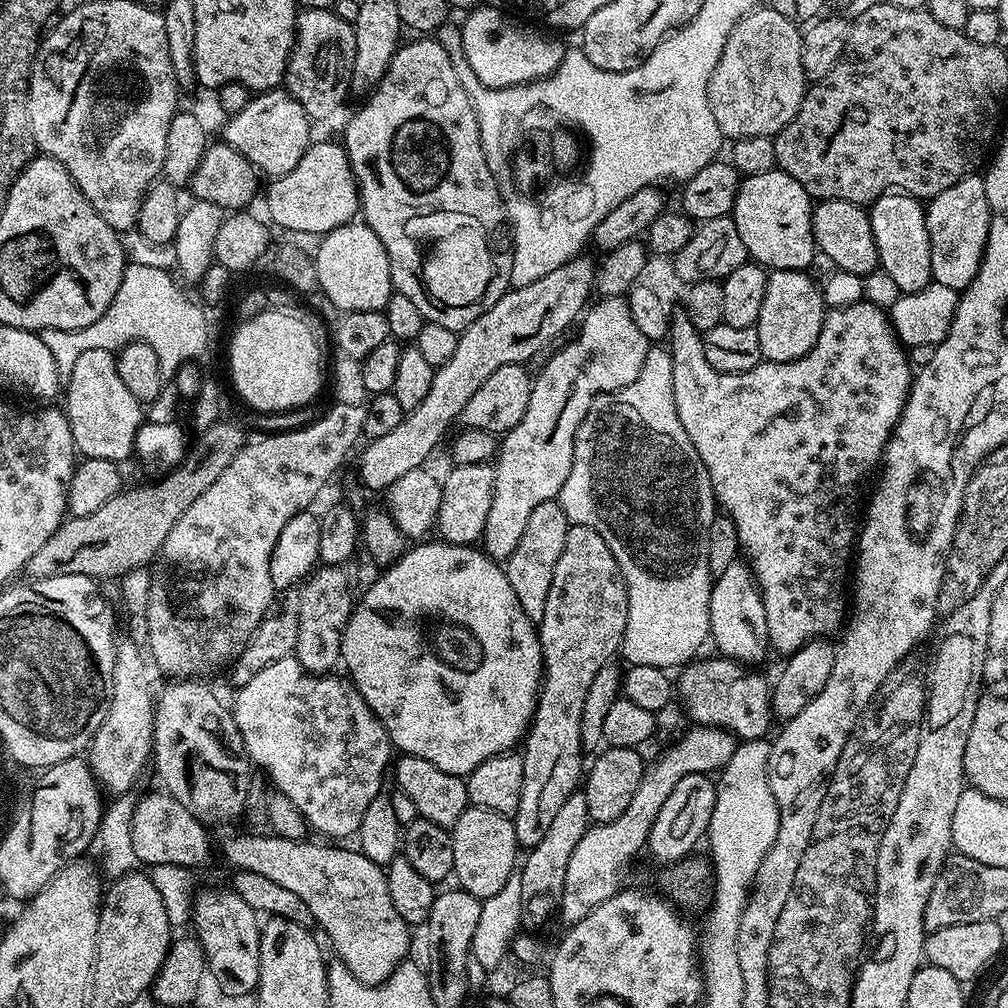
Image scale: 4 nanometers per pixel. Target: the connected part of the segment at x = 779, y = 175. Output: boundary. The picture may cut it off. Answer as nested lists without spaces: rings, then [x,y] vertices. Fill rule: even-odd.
[[[771,168],[766,174],[754,174],[741,179],[740,189],[730,213],[738,226],[742,242],[746,242],[749,257],[768,270],[811,269],[812,259],[817,259],[818,249],[812,233],[814,201],[790,174]]]

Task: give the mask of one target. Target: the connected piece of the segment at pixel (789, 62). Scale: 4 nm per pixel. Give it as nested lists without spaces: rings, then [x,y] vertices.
[[[761,6],[730,30],[722,58],[718,58],[714,74],[710,74],[708,101],[720,132],[735,142],[755,136],[775,137],[798,114],[805,91],[802,32],[797,21],[787,20],[778,10]]]

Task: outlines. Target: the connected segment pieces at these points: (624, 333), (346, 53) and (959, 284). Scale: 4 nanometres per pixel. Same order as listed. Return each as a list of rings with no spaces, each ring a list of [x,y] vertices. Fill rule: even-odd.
[[[605,296],[597,301],[597,304],[595,301],[583,313],[575,329],[576,337],[569,344],[561,343],[561,348],[545,362],[544,369],[538,374],[535,373],[530,390],[530,403],[526,405],[526,414],[522,414],[522,422],[518,422],[518,426],[514,426],[509,432],[503,433],[499,441],[498,455],[494,460],[494,498],[490,502],[490,514],[486,514],[482,537],[483,551],[497,562],[507,561],[508,556],[514,554],[518,538],[522,538],[522,530],[526,530],[530,514],[534,514],[534,506],[559,497],[566,478],[570,478],[576,431],[578,426],[582,426],[582,418],[586,418],[594,398],[602,392],[622,390],[630,386],[630,382],[634,382],[638,374],[642,374],[650,341],[646,334],[642,334],[642,330],[638,330],[634,318],[630,318],[627,299],[624,296]]]
[[[331,8],[303,9],[296,18],[296,41],[284,71],[283,87],[306,110],[313,122],[332,116],[350,93],[352,67],[356,53],[356,29]]]
[[[980,174],[962,178],[950,190],[942,190],[942,194],[927,201],[926,230],[930,234],[930,266],[935,283],[963,290],[976,281],[991,221],[984,177]]]

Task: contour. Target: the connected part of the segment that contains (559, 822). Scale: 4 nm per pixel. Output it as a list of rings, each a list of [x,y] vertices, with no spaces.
[[[583,791],[573,792],[562,807],[554,822],[550,822],[550,830],[538,842],[538,846],[527,849],[525,858],[522,860],[522,867],[519,869],[522,874],[522,914],[520,915],[521,925],[527,928],[540,928],[551,916],[557,915],[560,899],[566,886],[566,866],[570,866],[570,854],[574,854],[574,846],[586,834],[590,827],[588,819],[588,807]]]

